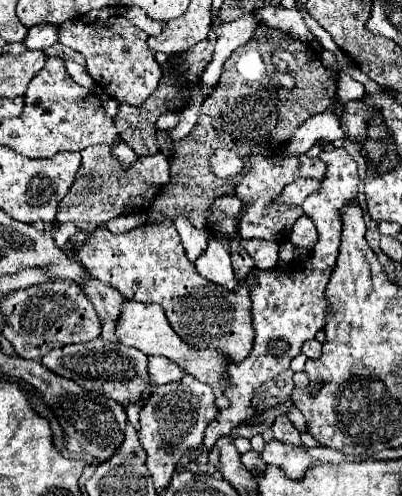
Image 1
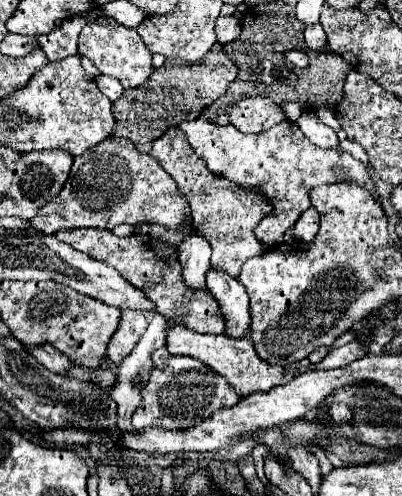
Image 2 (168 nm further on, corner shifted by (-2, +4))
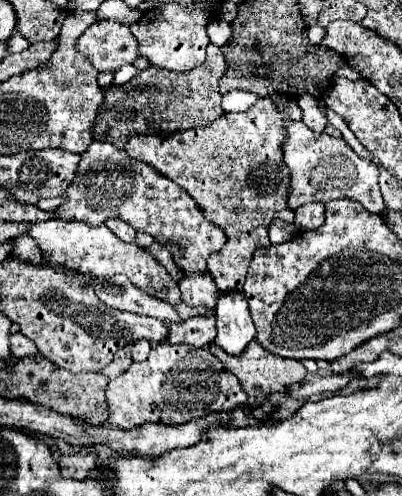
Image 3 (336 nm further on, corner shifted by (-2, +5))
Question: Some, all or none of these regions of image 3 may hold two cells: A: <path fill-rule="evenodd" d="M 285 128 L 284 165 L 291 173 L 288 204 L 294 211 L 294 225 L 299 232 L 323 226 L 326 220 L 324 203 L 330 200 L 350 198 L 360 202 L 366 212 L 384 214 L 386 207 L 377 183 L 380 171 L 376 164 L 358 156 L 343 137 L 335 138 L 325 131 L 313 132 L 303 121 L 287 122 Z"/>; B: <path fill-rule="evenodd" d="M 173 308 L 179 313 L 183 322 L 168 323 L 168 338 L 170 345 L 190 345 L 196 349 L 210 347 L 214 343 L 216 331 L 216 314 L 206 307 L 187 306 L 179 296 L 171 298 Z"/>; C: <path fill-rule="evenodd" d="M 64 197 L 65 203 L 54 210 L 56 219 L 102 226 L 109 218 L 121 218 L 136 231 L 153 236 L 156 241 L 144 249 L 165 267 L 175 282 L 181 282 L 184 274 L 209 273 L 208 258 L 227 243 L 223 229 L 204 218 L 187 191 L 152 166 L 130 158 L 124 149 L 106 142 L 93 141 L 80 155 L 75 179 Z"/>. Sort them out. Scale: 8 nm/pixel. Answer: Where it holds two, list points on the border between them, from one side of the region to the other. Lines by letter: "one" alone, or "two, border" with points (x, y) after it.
A: two, border (323, 203), (308, 201), (293, 210)
B: two, border (213, 312), (207, 315), (199, 314), (188, 317), (183, 321)
C: two, border (156, 241), (169, 250), (172, 260), (184, 273)

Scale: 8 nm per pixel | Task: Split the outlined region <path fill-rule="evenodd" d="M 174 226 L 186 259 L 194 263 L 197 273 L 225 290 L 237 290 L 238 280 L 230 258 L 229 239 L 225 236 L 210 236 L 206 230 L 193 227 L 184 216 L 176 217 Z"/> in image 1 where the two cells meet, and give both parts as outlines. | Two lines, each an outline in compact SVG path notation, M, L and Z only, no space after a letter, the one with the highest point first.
M184 216L176 217L174 226L184 248L186 259L195 264L201 254L207 250L209 234L206 233L206 230L193 227L189 219Z
M208 236L208 246L194 264L197 273L228 291L237 290L238 280L229 252L229 239L225 236Z

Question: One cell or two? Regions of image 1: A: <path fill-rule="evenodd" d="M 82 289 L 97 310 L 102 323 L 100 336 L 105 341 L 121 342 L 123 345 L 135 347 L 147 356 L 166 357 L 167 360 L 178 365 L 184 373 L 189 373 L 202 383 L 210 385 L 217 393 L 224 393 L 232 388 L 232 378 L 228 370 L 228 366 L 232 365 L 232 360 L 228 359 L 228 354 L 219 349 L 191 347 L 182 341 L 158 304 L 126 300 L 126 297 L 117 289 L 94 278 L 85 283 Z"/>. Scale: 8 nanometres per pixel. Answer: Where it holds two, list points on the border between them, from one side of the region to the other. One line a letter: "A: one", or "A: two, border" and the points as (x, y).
A: two, border (126, 300), (123, 303), (115, 327), (115, 334), (119, 341)

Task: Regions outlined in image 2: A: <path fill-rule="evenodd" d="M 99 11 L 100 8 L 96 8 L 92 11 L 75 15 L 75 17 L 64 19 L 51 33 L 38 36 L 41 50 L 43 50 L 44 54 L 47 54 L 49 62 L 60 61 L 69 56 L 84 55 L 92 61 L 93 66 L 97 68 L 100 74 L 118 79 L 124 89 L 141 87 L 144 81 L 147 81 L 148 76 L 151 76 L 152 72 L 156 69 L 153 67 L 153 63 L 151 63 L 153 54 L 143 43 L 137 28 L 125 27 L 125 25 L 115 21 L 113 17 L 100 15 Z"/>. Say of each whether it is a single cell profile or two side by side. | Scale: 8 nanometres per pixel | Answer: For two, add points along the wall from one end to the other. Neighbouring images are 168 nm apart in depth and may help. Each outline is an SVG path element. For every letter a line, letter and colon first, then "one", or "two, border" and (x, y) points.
A: two, border (100, 16), (91, 20), (78, 33), (77, 49), (80, 54)

